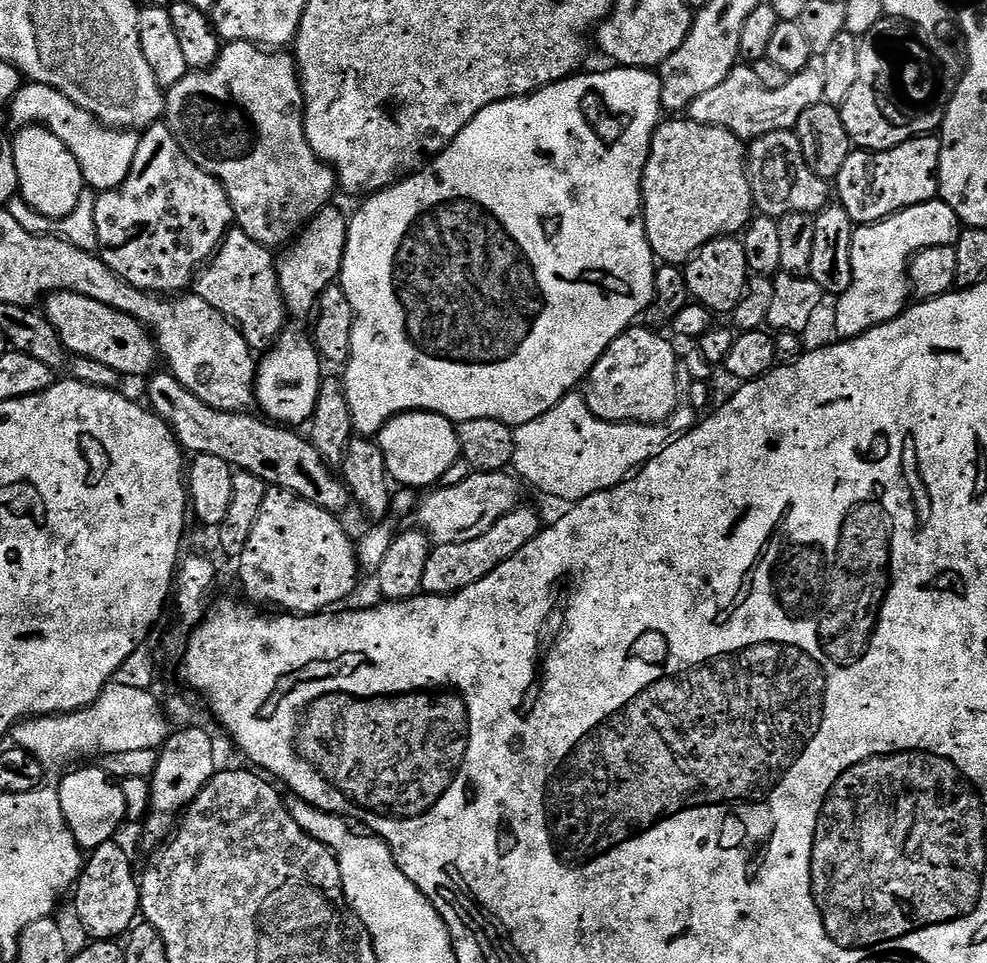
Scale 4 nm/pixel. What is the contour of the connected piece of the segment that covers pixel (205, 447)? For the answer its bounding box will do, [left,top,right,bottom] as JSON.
[146,371,353,514]

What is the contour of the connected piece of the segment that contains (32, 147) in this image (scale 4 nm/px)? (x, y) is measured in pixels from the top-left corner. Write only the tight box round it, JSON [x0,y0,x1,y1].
[11,126,86,220]

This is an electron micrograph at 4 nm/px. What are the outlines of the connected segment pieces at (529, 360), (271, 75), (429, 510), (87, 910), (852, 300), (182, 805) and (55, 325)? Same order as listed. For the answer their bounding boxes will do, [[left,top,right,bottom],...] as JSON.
[[338,66,662,437],[164,42,337,249],[414,471,522,545],[72,839,140,942],[835,198,961,340],[142,726,218,841],[47,292,158,378]]

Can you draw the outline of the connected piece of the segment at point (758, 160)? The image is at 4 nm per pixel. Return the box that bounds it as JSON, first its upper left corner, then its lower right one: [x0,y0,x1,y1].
[747,130,829,218]

